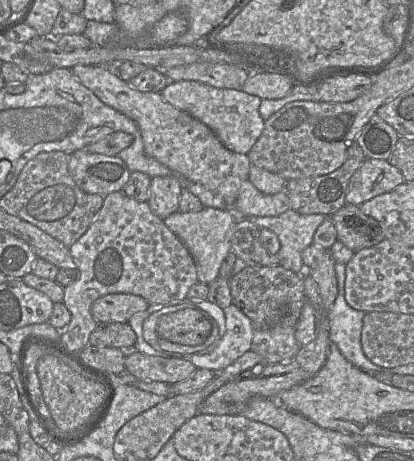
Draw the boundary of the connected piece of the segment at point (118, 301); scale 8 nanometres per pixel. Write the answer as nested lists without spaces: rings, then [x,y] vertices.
[[[111,293],[96,299],[91,312],[98,322],[128,323],[137,312],[144,311],[150,303],[131,293]]]

